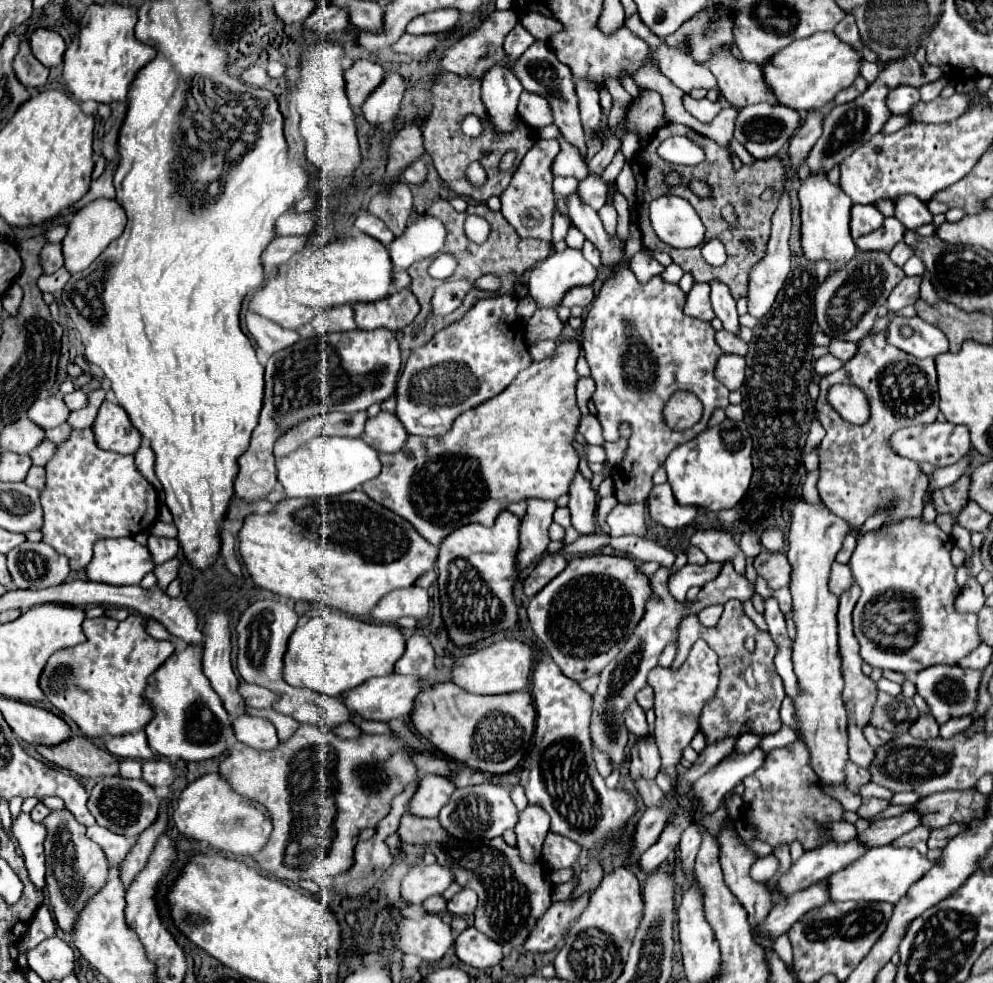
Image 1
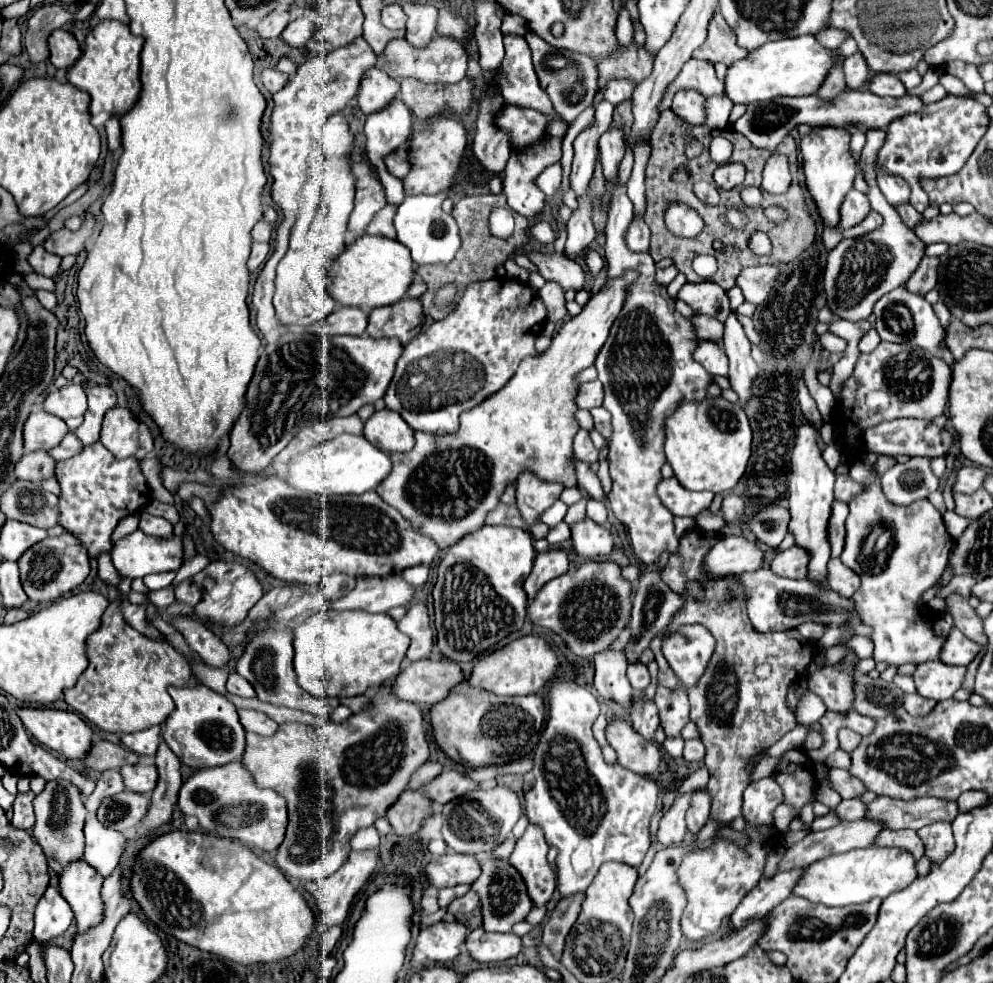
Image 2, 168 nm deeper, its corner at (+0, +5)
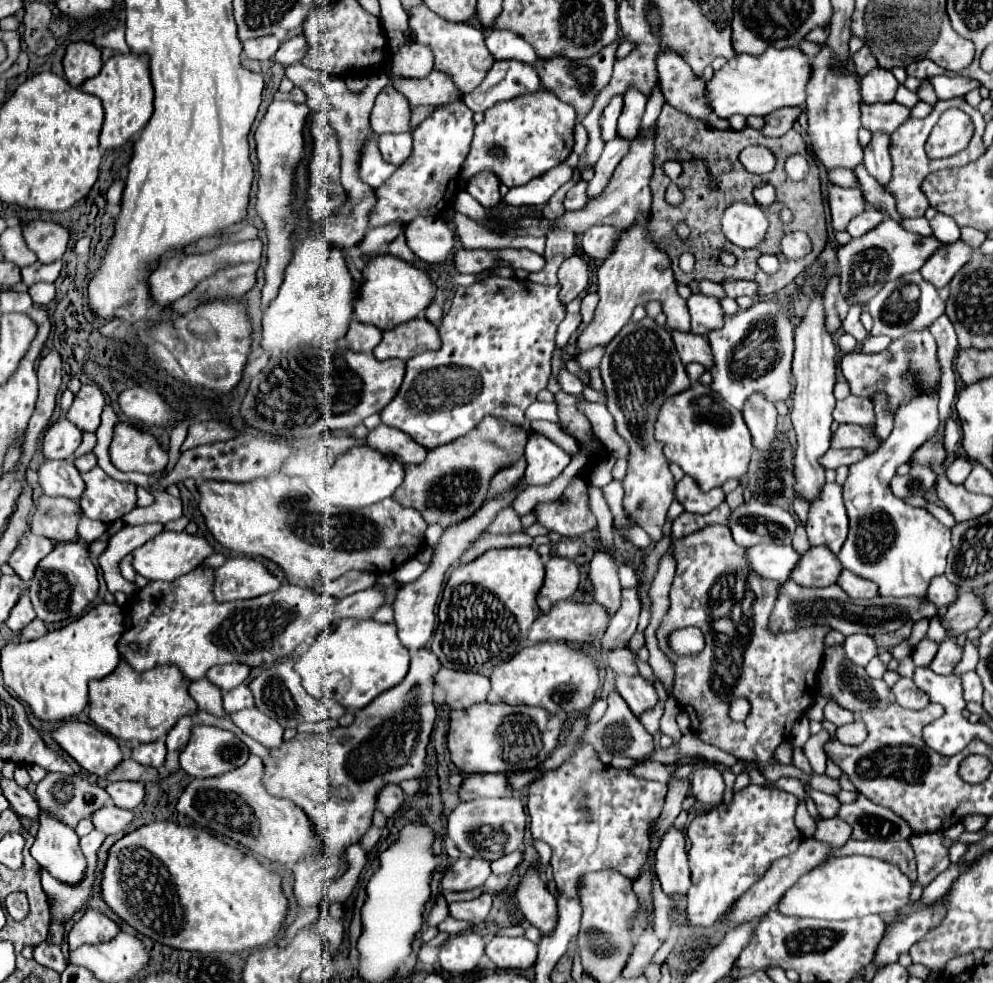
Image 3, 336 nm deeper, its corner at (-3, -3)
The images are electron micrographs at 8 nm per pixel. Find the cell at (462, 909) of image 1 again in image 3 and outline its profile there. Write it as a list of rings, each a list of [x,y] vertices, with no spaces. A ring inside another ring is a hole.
[[[481,894],[479,898],[469,900],[469,902],[453,902],[453,904],[449,904],[449,914],[453,918],[457,918],[457,920],[463,920],[463,922],[467,922],[471,926],[477,926],[489,914],[491,900],[493,898],[489,894]]]

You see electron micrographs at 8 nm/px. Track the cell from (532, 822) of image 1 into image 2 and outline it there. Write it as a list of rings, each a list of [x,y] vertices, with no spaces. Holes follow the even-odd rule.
[[[528,824],[524,836],[516,842],[512,856],[508,858],[510,866],[522,874],[532,906],[546,906],[556,888],[556,872],[548,864],[546,854],[548,844],[542,830],[534,824]]]

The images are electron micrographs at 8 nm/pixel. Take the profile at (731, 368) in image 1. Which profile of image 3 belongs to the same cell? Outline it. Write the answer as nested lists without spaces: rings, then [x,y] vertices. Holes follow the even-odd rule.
[[[671,330],[673,342],[679,350],[679,356],[685,364],[697,362],[701,364],[707,372],[713,368],[713,352],[709,346],[707,336],[695,336],[695,334],[677,334]]]

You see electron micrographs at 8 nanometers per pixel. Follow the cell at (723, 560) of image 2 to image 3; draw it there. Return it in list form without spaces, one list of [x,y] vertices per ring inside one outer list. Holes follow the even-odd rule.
[[[757,544],[745,548],[745,560],[753,568],[753,572],[765,580],[785,582],[789,572],[799,560],[799,554],[791,546],[777,544]]]

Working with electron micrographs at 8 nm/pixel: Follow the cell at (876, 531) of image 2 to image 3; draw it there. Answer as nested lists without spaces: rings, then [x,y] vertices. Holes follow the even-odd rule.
[[[937,392],[921,394],[895,414],[895,428],[879,450],[849,466],[849,476],[843,484],[849,536],[839,552],[839,562],[845,570],[873,580],[879,586],[879,596],[925,598],[931,580],[945,570],[951,550],[951,532],[929,510],[915,508],[895,498],[889,490],[889,478],[933,436],[937,422]]]

